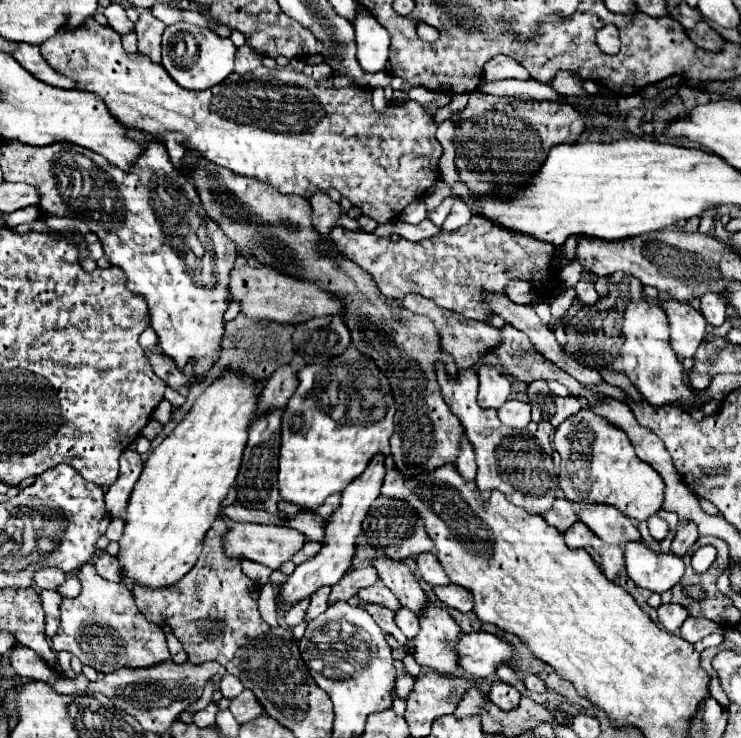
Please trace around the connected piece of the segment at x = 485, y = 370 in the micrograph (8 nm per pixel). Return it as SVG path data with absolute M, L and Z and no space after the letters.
M479 363L477 375L479 375L479 395L477 395L479 405L485 409L487 407L499 409L511 393L509 379L489 363Z

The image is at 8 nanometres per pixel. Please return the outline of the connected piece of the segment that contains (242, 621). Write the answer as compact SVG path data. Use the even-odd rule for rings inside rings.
M219 515L205 535L201 557L181 581L159 589L135 583L131 589L137 607L149 621L161 623L161 619L167 617L175 637L189 655L189 661L197 665L205 661L219 661L225 665L235 657L235 651L241 645L269 631L269 625L261 619L257 609L257 585L241 571L239 559L225 555L225 533L229 529L225 523L225 517Z

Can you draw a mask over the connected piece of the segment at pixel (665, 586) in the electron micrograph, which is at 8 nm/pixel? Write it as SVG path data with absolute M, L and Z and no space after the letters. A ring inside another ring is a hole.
M629 541L625 545L625 569L637 587L665 593L679 583L685 565L675 553L657 553L643 541Z

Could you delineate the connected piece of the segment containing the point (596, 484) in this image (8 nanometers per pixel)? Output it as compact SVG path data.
M583 407L579 413L567 417L555 429L555 449L561 455L559 487L563 497L571 501L597 501L615 505L627 517L645 521L663 503L663 481L649 463L641 461L625 431L617 429L605 417Z

